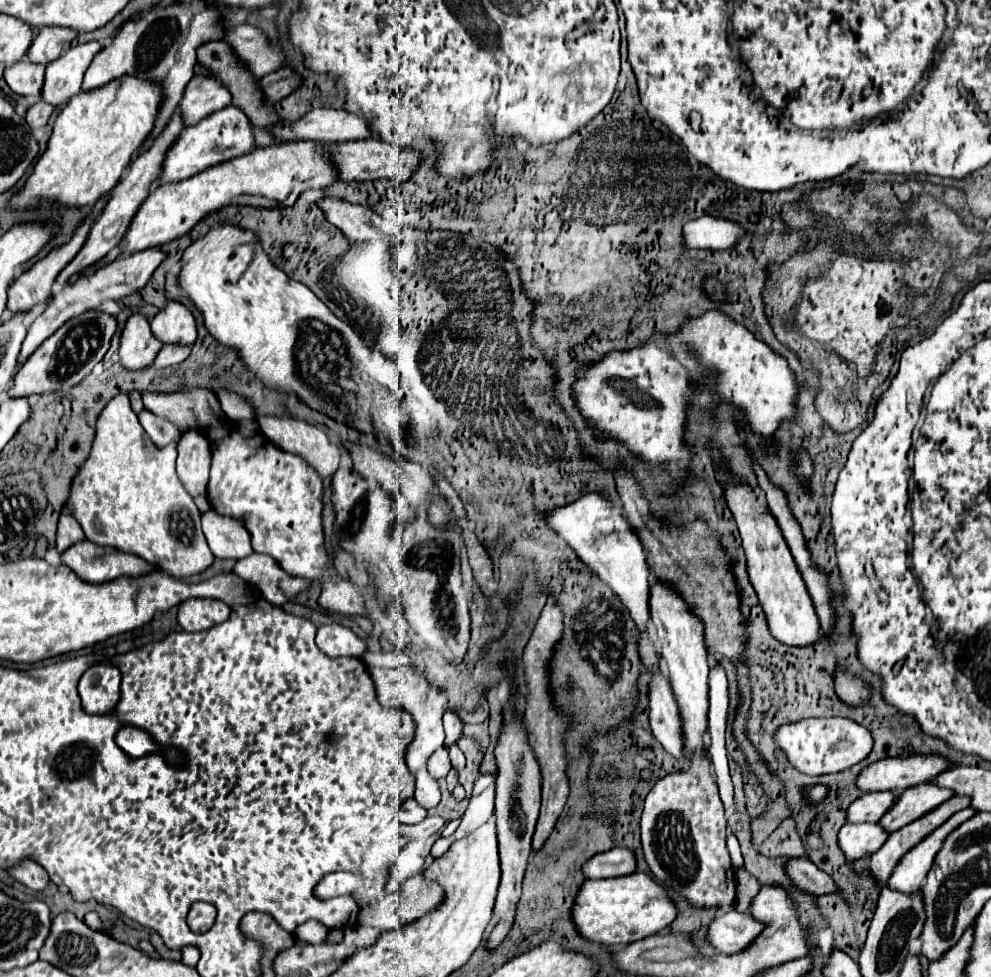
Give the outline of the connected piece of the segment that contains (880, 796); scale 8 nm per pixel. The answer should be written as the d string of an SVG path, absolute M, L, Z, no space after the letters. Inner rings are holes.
M882 791L882 793L864 793L858 801L854 801L848 809L850 823L878 823L898 799L896 791Z

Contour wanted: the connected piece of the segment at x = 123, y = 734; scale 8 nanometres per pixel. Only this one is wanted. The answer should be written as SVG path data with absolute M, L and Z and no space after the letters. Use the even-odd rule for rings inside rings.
M120 727L116 733L116 743L132 757L142 757L142 755L150 755L152 751L160 753L160 743L156 745L156 741L138 727Z

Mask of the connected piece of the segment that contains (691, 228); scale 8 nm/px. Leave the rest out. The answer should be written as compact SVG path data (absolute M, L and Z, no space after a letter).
M704 215L684 225L684 241L690 249L728 249L744 237L744 229L732 221Z

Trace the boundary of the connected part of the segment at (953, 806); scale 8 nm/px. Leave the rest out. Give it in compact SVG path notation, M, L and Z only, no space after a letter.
M952 797L948 803L942 803L932 811L932 815L924 815L924 819L916 819L916 823L910 823L908 827L902 827L900 831L894 831L890 839L884 843L880 851L876 851L870 859L870 871L880 887L888 885L888 877L892 875L894 867L900 863L900 859L916 847L924 837L928 837L940 823L946 823L956 811L962 811L970 805L970 797Z

